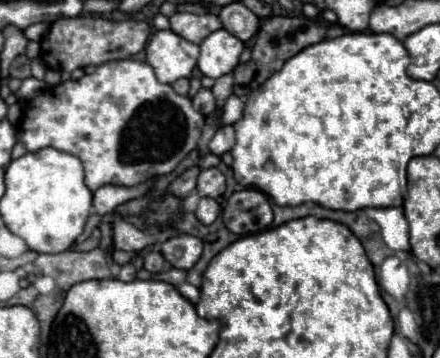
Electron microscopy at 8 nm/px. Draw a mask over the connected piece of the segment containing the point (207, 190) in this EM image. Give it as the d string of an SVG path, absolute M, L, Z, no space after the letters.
M208 168L208 170L200 172L198 186L196 186L198 196L218 198L218 196L224 194L224 190L226 190L226 180L224 180L224 174L218 168Z

